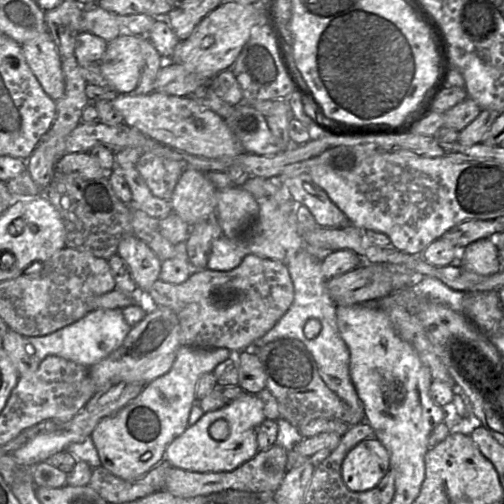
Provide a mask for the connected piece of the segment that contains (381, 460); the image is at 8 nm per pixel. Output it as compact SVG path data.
M374 437L358 443L342 463L342 478L353 492L376 488L390 470L390 457L382 443Z

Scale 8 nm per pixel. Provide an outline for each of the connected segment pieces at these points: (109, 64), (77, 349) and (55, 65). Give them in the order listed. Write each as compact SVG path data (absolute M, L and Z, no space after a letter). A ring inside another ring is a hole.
M122 35L115 38L107 43L106 51L99 61L101 72L108 83L108 87L118 94L132 94L138 86L143 66L141 37L147 36Z
M97 309L90 311L78 321L44 336L27 337L34 347L36 357L42 361L45 357L59 356L90 367L119 348L131 327L122 315L122 309Z
M43 32L21 47L27 64L45 93L54 101L61 99L65 83L60 56L50 33Z

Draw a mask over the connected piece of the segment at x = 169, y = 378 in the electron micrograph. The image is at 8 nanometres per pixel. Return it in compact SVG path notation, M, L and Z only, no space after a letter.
M180 346L171 369L144 386L132 402L99 421L91 433L101 465L121 479L138 478L158 465L167 446L188 427L191 408L196 402L199 378L231 356L226 348L204 349Z

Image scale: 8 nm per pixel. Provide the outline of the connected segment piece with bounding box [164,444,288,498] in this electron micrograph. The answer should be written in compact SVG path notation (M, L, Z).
M274 444L267 450L259 451L249 461L232 471L200 473L173 467L168 470L164 490L182 498L209 495L226 490L237 490L255 493L256 495L272 495L278 489L287 473L287 455L288 450Z

